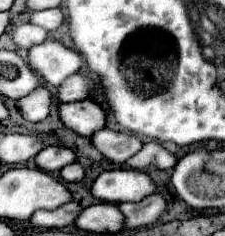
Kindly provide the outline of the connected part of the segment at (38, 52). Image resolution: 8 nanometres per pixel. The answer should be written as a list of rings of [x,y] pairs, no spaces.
[[[47,39],[41,45],[29,49],[29,65],[35,69],[45,83],[59,87],[69,75],[77,73],[83,59],[77,51],[65,47],[61,41]]]

